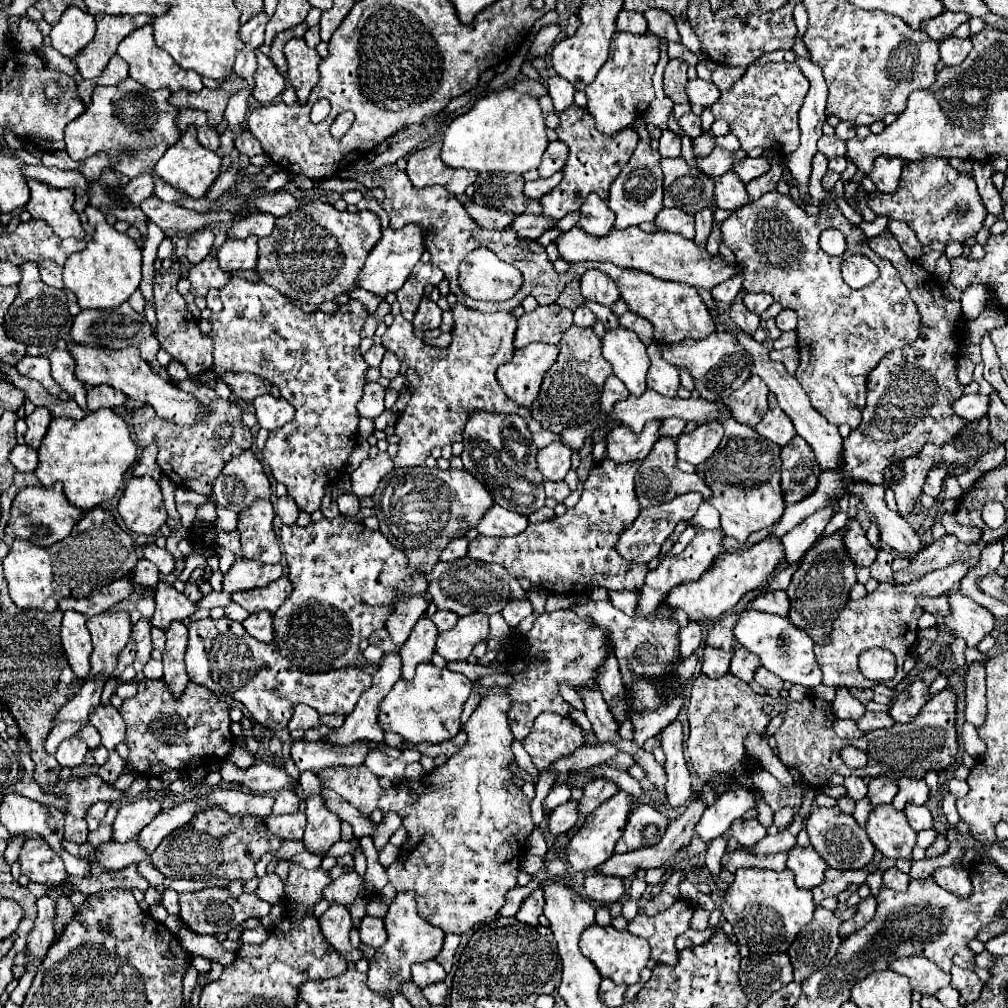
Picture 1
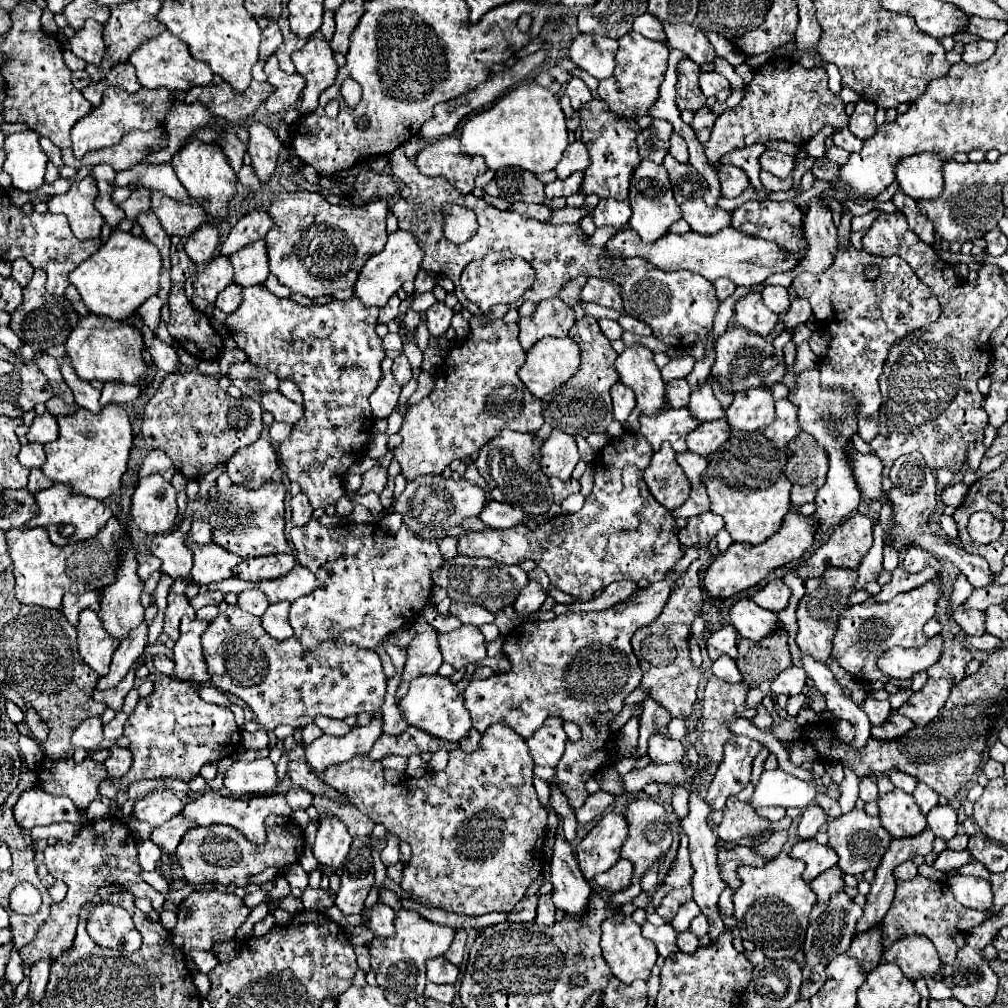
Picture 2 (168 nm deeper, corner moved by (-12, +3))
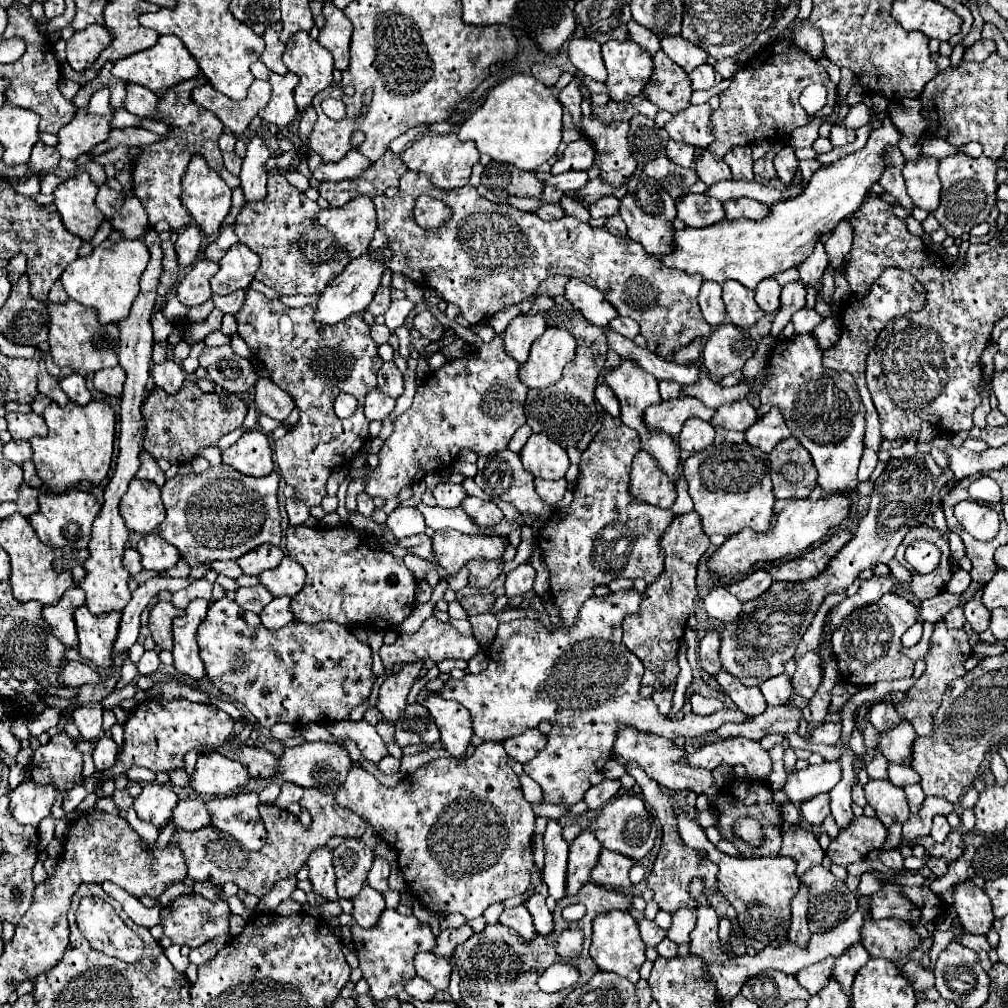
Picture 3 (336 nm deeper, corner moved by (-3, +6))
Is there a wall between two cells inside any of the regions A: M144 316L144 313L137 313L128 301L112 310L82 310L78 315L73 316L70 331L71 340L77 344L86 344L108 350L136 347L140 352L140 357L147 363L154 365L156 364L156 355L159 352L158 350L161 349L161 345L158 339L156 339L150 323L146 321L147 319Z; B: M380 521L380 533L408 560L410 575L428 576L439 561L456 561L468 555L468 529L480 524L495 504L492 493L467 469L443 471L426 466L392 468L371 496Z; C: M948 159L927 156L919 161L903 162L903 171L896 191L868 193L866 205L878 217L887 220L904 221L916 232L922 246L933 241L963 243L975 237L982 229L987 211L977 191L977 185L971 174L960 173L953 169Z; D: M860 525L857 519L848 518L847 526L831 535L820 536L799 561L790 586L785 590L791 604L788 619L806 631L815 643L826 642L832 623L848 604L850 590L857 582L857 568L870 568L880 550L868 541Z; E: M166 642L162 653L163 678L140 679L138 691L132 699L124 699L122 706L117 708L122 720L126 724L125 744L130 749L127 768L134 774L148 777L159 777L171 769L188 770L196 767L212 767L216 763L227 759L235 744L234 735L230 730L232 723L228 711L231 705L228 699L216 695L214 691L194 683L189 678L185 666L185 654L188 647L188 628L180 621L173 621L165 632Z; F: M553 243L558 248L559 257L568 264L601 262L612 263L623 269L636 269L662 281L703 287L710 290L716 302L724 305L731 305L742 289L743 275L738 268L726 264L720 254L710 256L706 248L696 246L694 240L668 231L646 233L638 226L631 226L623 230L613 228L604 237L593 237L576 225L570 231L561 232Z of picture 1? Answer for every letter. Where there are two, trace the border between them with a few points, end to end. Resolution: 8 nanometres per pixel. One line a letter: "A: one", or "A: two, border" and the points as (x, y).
A: one
B: two, border (465, 536), (454, 539), (439, 554), (440, 560)
C: one
D: two, border (847, 526), (844, 530), (843, 542), (849, 557), (857, 567)
E: two, border (163, 678), (169, 689), (176, 696), (180, 694), (190, 679)
F: two, border (739, 270), (716, 284), (710, 290)

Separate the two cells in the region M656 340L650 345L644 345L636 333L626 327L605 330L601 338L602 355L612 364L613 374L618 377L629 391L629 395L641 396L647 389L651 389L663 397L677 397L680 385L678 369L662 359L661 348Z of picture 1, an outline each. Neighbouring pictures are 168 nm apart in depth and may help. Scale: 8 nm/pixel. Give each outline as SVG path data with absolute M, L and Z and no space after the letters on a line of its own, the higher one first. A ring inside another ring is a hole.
M622 326L605 330L601 350L604 359L612 364L614 376L624 383L629 395L643 395L647 390L645 381L651 361L647 345L636 333Z
M656 340L647 346L651 365L647 371L645 383L647 389L663 397L677 397L678 388L681 387L678 369L662 359L662 346Z

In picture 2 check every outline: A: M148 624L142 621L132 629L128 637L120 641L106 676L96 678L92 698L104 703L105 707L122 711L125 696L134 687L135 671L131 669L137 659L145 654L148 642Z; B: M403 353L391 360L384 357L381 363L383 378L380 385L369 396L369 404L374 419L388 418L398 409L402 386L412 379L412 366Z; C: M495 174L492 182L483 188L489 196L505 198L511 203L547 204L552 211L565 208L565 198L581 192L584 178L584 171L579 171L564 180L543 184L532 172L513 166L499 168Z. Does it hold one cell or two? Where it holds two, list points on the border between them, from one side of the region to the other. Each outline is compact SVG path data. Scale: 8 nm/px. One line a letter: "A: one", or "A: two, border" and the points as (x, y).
A: two, border (131, 669), (116, 685), (105, 689), (95, 686)
B: two, border (393, 360), (389, 371), (400, 387)
C: two, border (545, 184), (544, 194), (548, 198), (561, 196), (564, 199)

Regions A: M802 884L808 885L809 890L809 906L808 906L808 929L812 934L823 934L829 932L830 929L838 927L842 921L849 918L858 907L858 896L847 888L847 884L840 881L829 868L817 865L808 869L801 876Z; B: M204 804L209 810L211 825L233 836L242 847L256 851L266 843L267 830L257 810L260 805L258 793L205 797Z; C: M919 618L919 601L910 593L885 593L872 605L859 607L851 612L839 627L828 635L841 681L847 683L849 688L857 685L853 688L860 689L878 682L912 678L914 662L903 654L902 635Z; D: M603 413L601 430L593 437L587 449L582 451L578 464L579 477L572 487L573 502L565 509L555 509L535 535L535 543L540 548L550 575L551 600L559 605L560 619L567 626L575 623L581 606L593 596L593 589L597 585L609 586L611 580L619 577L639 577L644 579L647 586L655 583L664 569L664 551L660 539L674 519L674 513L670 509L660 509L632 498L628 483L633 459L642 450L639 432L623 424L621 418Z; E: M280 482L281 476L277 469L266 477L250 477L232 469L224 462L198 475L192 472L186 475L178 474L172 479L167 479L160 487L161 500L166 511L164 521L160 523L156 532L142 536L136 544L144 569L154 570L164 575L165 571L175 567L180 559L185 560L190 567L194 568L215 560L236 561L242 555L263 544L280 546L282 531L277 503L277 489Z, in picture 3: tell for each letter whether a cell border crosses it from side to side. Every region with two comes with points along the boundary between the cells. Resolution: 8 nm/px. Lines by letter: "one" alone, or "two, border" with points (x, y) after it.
A: one
B: one
C: one
D: one
E: two, border (156, 533), (172, 544), (182, 558)

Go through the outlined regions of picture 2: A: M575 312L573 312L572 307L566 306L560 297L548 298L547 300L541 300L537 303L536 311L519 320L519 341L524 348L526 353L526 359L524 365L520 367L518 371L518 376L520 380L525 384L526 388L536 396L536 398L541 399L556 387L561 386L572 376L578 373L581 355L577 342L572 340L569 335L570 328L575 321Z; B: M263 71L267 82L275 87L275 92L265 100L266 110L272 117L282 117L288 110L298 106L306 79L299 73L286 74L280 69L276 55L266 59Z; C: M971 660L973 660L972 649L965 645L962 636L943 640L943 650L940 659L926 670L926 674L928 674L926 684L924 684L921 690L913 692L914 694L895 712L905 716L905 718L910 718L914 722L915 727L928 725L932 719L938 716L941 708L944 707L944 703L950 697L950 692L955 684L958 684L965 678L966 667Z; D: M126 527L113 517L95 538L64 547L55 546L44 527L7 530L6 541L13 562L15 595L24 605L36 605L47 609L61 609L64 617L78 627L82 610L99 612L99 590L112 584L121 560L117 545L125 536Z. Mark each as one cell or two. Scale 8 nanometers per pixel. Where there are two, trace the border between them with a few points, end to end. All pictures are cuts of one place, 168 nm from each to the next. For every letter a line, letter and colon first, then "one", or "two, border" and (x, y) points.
A: two, border (569, 335), (562, 337), (545, 335), (527, 351)
B: one
C: one
D: two, border (98, 591), (89, 590), (78, 594), (68, 592), (62, 598), (61, 608)

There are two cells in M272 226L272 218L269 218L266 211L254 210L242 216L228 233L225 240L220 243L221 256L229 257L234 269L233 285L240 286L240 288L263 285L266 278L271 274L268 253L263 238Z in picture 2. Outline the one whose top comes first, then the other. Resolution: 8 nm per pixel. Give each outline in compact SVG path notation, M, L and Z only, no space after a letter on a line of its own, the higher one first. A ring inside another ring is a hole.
M254 210L245 214L233 226L225 240L220 243L221 256L230 257L248 244L252 244L256 240L263 240L272 226L272 218L269 218L266 211Z
M264 239L256 240L242 250L237 250L229 259L234 269L233 285L240 288L263 285L271 274Z

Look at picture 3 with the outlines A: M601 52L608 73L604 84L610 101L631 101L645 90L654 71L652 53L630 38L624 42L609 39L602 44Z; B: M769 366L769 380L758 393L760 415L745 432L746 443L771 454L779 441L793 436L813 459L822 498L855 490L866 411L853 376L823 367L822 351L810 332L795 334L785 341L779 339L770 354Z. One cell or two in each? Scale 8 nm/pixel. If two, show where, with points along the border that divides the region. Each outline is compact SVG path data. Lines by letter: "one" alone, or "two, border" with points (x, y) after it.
A: one
B: two, border (760, 415), (775, 405), (779, 409), (792, 435)

